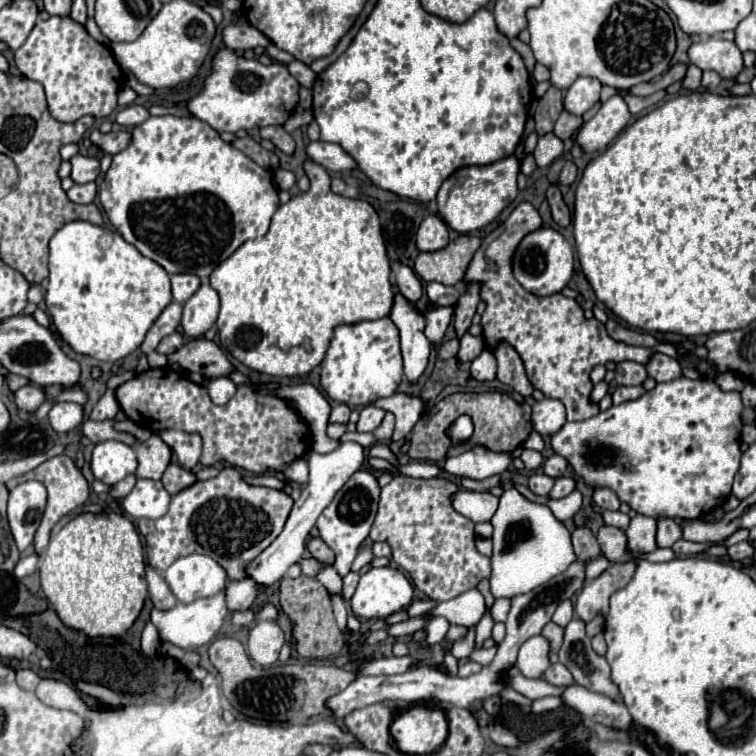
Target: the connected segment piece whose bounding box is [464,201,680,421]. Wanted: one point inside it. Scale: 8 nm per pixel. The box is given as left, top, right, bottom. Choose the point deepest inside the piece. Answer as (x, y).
(559, 346)

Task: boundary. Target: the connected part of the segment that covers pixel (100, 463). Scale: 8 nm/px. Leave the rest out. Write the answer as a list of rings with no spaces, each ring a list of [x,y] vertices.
[[[102,441],[92,451],[92,473],[98,481],[116,485],[124,477],[136,473],[138,461],[134,447],[120,441]]]

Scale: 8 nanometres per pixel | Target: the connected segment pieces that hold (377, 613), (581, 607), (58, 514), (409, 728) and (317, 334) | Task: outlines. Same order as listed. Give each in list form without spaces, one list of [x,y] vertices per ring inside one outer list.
[[[372,567],[360,577],[350,607],[356,617],[386,619],[392,613],[406,609],[412,601],[412,593],[410,581],[398,569]]]
[[[616,563],[608,567],[598,579],[590,581],[584,585],[584,589],[576,597],[574,611],[578,617],[588,623],[596,615],[606,615],[608,613],[608,599],[614,591],[622,589],[628,585],[628,581],[634,575],[636,565],[634,563]]]
[[[54,455],[50,459],[46,459],[44,463],[40,463],[36,469],[24,473],[24,475],[18,475],[14,479],[10,479],[6,483],[6,489],[12,489],[16,483],[22,483],[22,481],[30,481],[30,479],[36,479],[36,481],[42,481],[48,489],[48,505],[46,505],[46,511],[44,511],[44,517],[42,517],[42,523],[36,531],[36,537],[34,537],[34,549],[36,553],[44,553],[46,545],[48,545],[48,539],[50,539],[50,531],[52,527],[56,525],[58,519],[62,519],[64,515],[68,515],[70,511],[74,511],[76,507],[84,505],[90,497],[90,487],[88,487],[88,481],[84,479],[82,471],[78,469],[78,465],[68,457],[68,455]]]
[[[412,705],[394,717],[390,733],[402,753],[428,755],[446,741],[448,721],[442,709]]]
[[[306,161],[304,169],[306,169],[306,175],[310,179],[310,189],[302,195],[292,197],[288,203],[280,205],[278,211],[272,217],[272,225],[268,229],[268,233],[254,239],[254,241],[246,241],[224,263],[220,263],[214,269],[214,273],[210,275],[210,285],[220,297],[220,315],[218,315],[216,327],[218,327],[218,337],[220,337],[222,347],[232,357],[236,357],[240,363],[244,363],[246,367],[250,367],[258,373],[274,375],[274,377],[300,377],[300,375],[310,373],[324,359],[324,353],[328,349],[328,343],[330,343],[330,337],[332,337],[332,331],[334,331],[336,325],[342,325],[342,323],[350,325],[350,323],[358,323],[358,321],[364,321],[364,319],[386,317],[392,309],[392,303],[394,303],[394,289],[392,289],[392,283],[390,283],[390,261],[388,261],[386,245],[384,245],[384,239],[382,239],[382,233],[380,233],[380,219],[378,219],[378,213],[374,211],[374,207],[368,201],[348,199],[348,197],[332,193],[330,175],[318,163]]]

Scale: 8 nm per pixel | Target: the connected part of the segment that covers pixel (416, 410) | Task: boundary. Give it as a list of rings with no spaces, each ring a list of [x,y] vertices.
[[[394,393],[390,397],[384,397],[380,401],[374,401],[374,405],[386,411],[392,411],[396,415],[396,427],[394,427],[392,441],[406,439],[422,413],[422,399],[410,397],[404,393]]]

